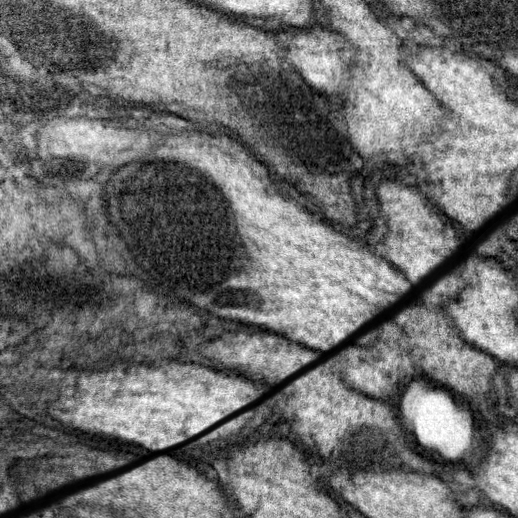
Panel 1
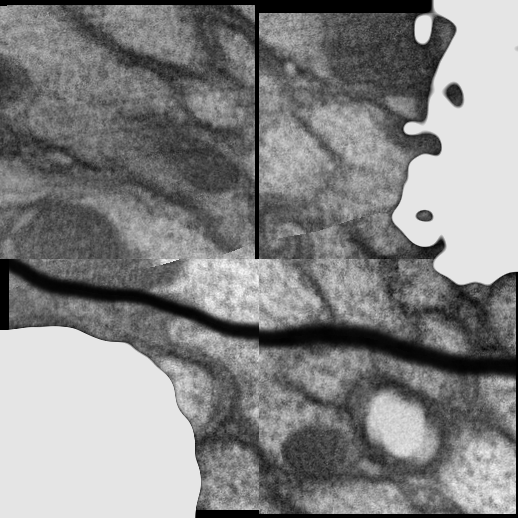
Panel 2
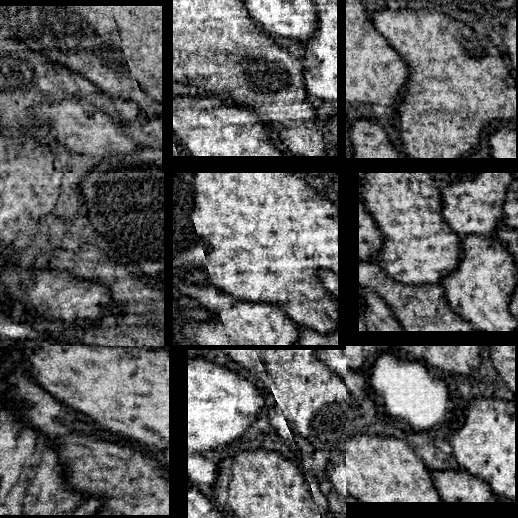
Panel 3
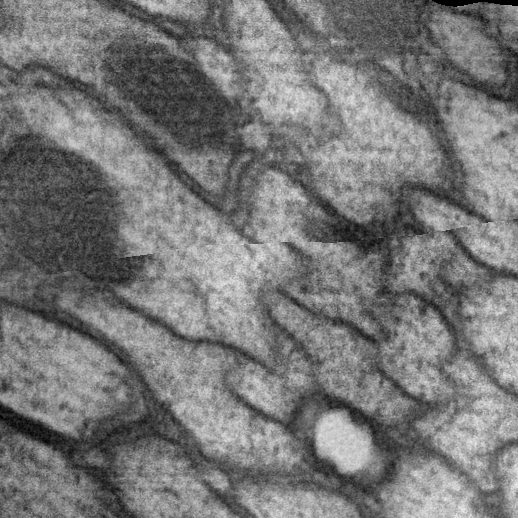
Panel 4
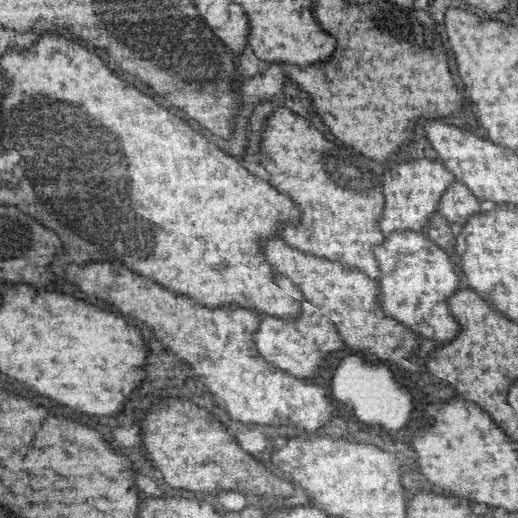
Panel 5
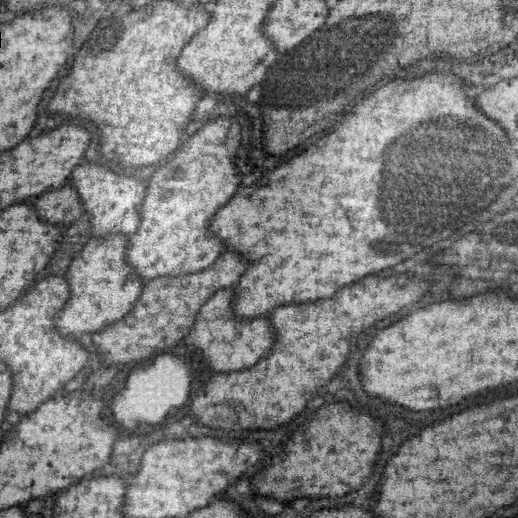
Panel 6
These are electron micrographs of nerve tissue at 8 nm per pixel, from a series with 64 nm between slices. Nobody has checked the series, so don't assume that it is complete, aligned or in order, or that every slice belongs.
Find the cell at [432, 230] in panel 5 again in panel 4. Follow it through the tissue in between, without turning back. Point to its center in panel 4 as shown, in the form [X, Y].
[443, 298]

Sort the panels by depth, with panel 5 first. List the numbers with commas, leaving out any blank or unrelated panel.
5, 4, 6, 1, 2, 3

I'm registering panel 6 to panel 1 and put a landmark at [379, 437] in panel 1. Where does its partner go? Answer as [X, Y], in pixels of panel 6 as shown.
[208, 413]

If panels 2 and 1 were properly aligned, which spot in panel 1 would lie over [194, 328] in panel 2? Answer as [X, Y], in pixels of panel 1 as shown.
[267, 350]

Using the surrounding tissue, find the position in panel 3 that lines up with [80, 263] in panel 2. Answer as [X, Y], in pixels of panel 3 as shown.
[129, 216]

